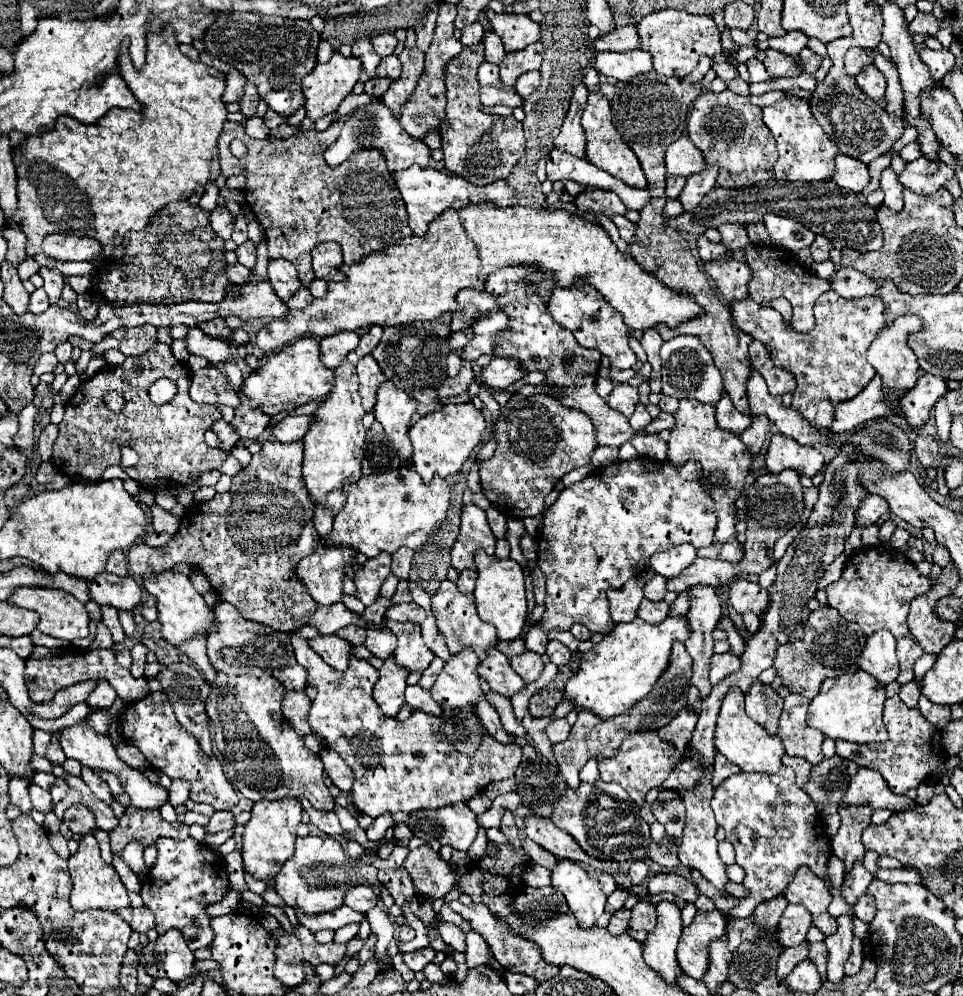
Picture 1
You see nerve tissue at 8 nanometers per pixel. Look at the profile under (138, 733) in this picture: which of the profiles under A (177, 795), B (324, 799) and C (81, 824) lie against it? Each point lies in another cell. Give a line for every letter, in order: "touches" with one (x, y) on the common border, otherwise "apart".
A: touches (187, 781)
B: touches (225, 774)
C: apart

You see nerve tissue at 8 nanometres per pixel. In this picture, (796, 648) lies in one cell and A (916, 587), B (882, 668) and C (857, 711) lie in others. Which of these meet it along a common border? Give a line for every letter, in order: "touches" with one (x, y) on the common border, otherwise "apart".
A: touches (848, 619)
B: touches (861, 653)
C: touches (833, 677)

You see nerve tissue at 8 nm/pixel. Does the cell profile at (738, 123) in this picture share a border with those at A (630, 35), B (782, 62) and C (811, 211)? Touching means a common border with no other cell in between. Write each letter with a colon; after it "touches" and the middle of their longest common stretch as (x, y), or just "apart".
A: apart
B: apart
C: touches (744, 187)

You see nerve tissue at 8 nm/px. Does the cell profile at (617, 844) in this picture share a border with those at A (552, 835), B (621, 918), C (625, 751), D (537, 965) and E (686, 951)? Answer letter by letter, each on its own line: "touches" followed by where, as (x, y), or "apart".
A: touches (578, 843)
B: apart
C: touches (623, 789)
D: apart
E: apart

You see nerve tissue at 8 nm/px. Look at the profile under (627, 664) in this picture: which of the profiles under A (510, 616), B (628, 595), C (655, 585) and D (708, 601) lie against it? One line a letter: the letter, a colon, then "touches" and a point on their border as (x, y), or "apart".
A: apart
B: touches (627, 621)
C: apart
D: touches (689, 627)

